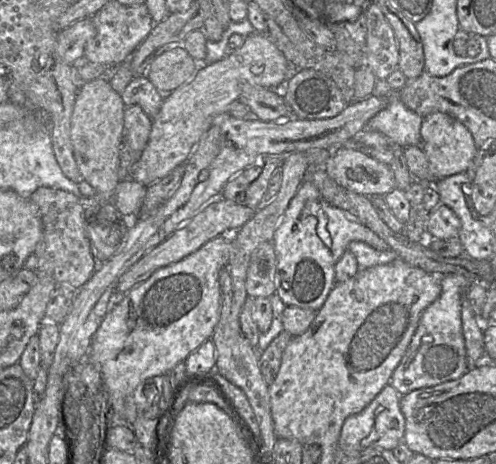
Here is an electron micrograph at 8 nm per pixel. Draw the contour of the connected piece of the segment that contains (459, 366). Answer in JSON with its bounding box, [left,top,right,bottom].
[390,274,479,396]

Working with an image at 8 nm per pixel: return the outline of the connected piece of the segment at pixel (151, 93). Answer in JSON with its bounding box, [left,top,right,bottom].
[120,76,164,119]

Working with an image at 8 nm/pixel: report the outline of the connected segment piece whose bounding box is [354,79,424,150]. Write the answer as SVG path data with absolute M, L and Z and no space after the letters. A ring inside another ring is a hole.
M378 80L373 89L373 96L387 98L387 106L369 120L364 129L354 139L366 148L391 148L399 146L417 146L423 150L424 141L421 138L423 117L407 108L398 96L398 92L391 90L386 80Z

